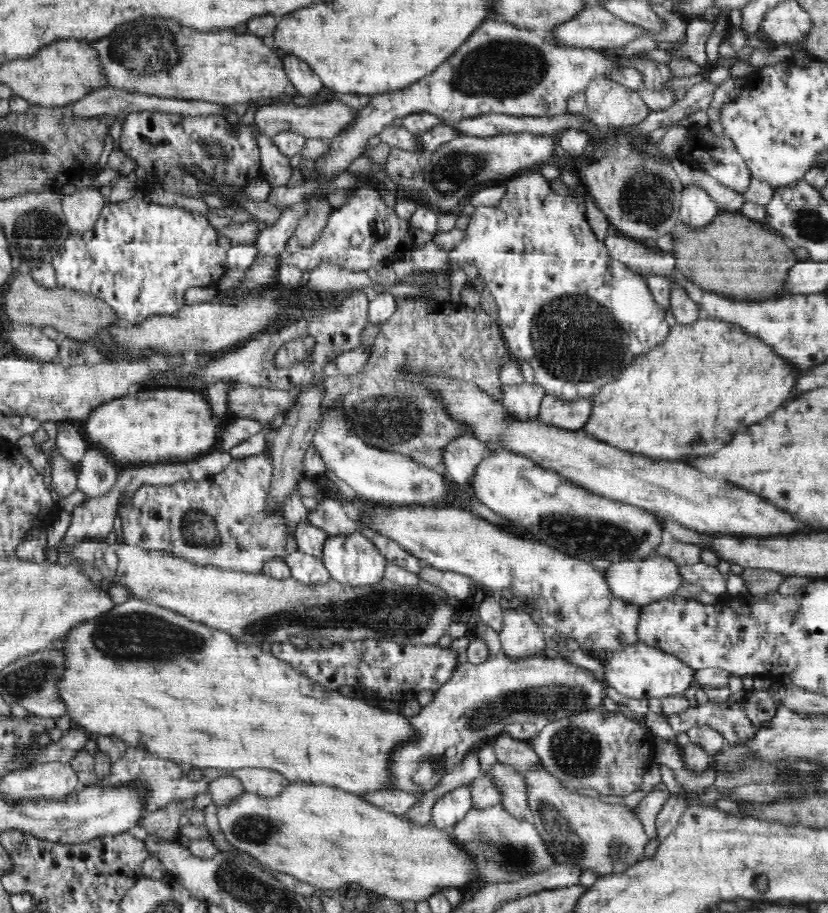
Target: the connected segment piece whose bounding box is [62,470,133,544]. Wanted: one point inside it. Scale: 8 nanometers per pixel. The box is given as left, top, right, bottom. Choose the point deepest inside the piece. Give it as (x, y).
(94, 517)

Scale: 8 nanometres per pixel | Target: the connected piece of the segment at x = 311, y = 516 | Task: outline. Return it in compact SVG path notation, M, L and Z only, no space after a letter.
M323 496L314 510L307 511L307 519L312 526L321 528L329 536L352 534L358 530L339 499L332 496Z

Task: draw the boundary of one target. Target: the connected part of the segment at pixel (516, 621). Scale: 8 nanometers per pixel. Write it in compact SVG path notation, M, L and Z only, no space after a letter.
M525 608L505 610L499 632L502 650L513 660L537 656L546 648L546 629L534 621L534 613Z

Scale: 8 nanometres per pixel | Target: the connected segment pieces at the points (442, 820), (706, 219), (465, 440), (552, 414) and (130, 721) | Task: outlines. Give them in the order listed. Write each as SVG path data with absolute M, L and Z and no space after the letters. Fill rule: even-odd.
M462 785L444 793L434 802L430 815L432 823L439 829L447 830L467 816L472 808L471 785Z
M687 184L681 192L680 219L692 229L704 228L718 213L718 205L698 185Z
M472 434L451 440L443 450L444 476L456 486L466 486L473 477L476 465L488 453L488 448Z
M551 394L541 399L537 420L541 424L569 431L582 430L588 422L592 399L579 398L578 401L565 401Z
M130 598L124 604L114 606L113 610L76 626L63 637L58 644L62 645L65 667L57 682L57 693L67 706L68 718L72 726L80 727L92 737L100 734L115 736L128 746L140 747L179 765L191 765L204 770L272 769L291 783L328 784L328 786L336 786L337 789L361 795L394 788L392 756L400 748L398 744L414 736L412 726L406 722L402 714L380 710L376 706L366 704L365 700L352 700L352 695L358 695L352 692L344 692L348 696L330 694L326 688L320 688L318 684L314 684L312 682L314 679L306 678L307 675L296 670L291 664L275 658L271 652L264 652L260 646L237 642L232 635L224 631L193 622L172 610L154 606L152 602L140 601L138 598Z

